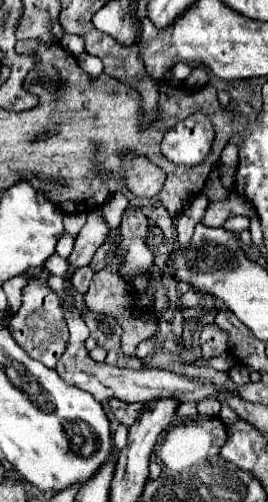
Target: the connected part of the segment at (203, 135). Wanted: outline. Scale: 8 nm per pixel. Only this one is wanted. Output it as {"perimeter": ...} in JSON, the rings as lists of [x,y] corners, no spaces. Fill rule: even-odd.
{"perimeter":[[[197,112],[165,134],[161,142],[161,152],[163,156],[167,156],[167,160],[175,164],[195,166],[207,158],[211,142],[213,142],[211,120]]]}

